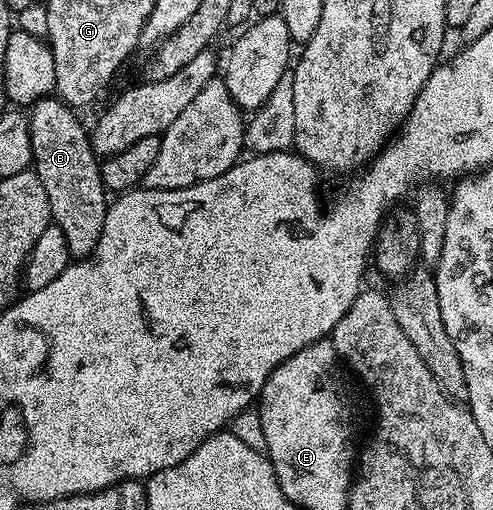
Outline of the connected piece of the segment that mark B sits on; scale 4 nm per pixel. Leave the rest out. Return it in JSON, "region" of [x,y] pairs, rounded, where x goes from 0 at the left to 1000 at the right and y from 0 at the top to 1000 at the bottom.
{"region":[[[105,186],[61,208],[55,247],[63,259],[67,329],[91,367],[91,382],[99,382],[103,431],[124,445],[146,506],[166,508],[187,496],[209,459],[221,373],[201,341],[205,316],[185,284],[178,255],[152,229],[154,216]]]}

